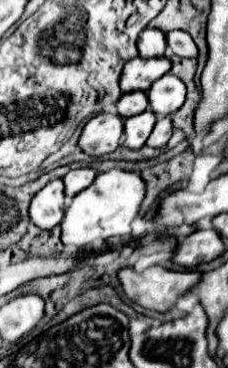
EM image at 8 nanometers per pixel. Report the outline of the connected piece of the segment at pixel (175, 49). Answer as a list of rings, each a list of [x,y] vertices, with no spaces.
[[[170,31],[168,33],[168,47],[178,57],[196,57],[198,47],[186,31]]]

